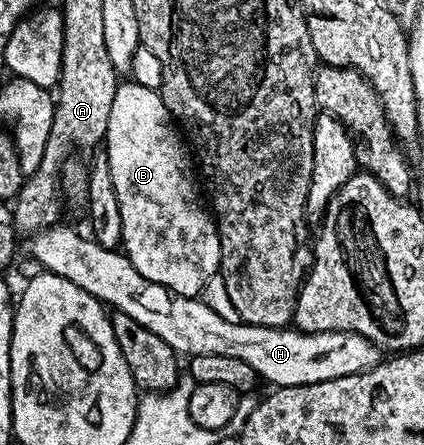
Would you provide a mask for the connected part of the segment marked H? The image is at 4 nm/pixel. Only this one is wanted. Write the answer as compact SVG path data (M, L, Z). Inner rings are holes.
M65 225L49 226L30 237L33 239L29 242L29 254L41 265L38 267L71 280L71 284L83 288L106 307L115 306L116 311L131 316L131 320L139 320L139 324L151 328L159 340L167 340L178 355L235 356L235 360L251 364L258 379L265 381L266 378L273 388L319 384L339 376L361 374L383 361L381 347L355 332L320 330L305 334L296 328L249 326L240 320L223 320L223 316L200 297L174 294L163 284L147 280L120 249L100 246L92 237L84 238Z

